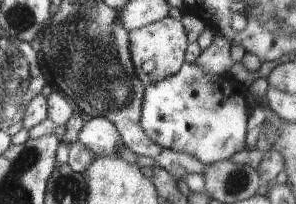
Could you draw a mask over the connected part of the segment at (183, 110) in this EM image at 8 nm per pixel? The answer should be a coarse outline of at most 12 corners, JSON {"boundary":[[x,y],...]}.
{"boundary":[[185,63],[146,85],[143,130],[209,166],[246,148],[233,76]]}

